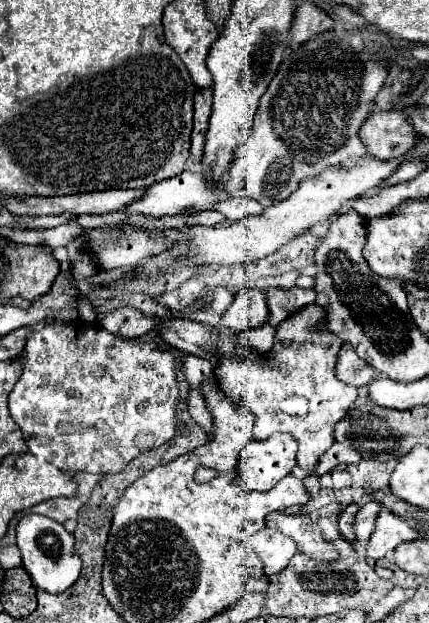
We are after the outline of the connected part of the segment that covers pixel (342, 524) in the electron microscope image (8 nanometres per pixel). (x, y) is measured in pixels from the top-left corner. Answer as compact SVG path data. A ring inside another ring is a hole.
M351 503L347 505L347 509L341 511L339 515L339 533L343 535L343 539L351 545L355 545L355 531L353 531L353 521L355 521L355 513L359 511L359 505Z

